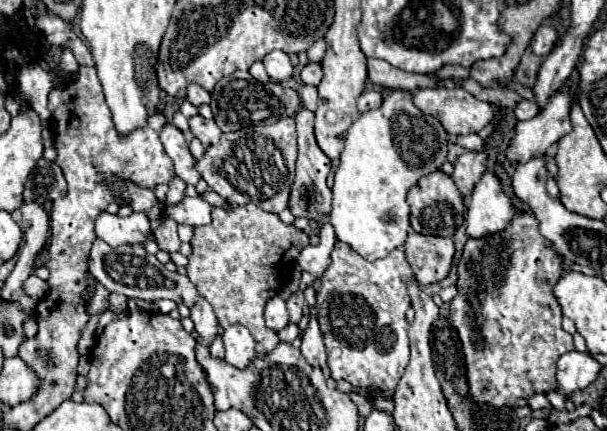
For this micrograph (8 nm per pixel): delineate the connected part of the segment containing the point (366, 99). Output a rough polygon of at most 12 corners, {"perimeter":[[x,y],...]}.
{"perimeter":[[374,89],[358,97],[358,111],[378,107],[382,95]]}

